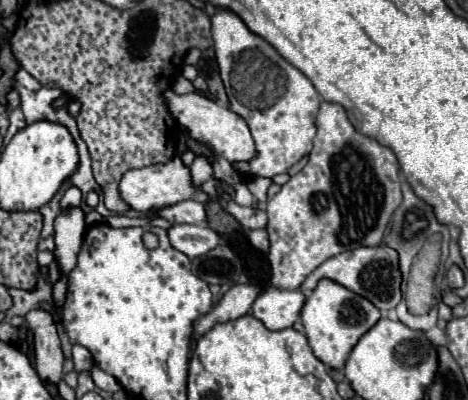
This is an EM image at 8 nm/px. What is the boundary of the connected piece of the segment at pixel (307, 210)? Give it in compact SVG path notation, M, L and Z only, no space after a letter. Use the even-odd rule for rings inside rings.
M323 101L307 165L267 201L271 283L281 289L299 289L305 277L329 257L357 247L379 245L399 205L399 165L393 151L357 133L341 105Z

